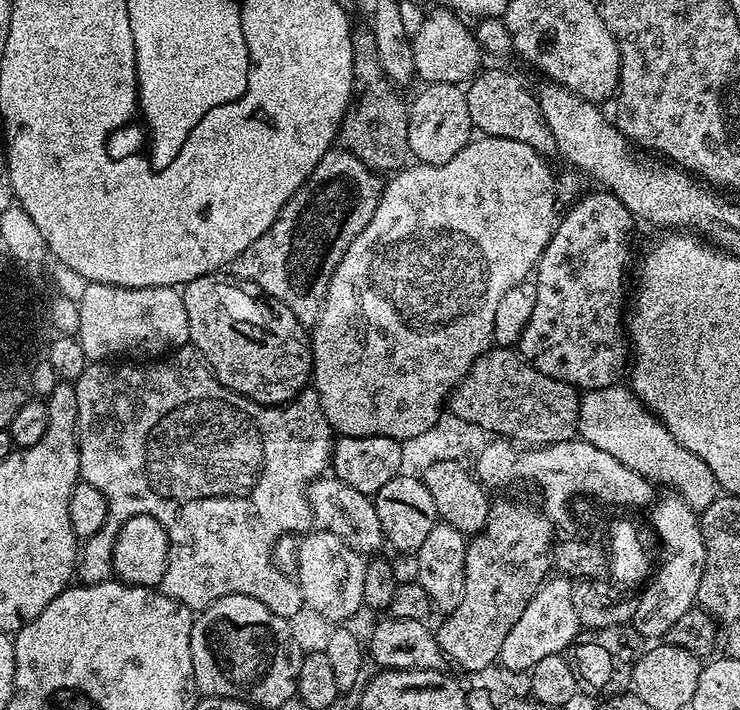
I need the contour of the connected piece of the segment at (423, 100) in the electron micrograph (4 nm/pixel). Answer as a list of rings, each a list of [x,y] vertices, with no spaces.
[[[428,84],[408,110],[409,153],[421,164],[450,162],[473,139],[474,129],[465,89],[459,84]]]

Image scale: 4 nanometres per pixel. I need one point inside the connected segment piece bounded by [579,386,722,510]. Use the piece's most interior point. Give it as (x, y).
(614, 419)

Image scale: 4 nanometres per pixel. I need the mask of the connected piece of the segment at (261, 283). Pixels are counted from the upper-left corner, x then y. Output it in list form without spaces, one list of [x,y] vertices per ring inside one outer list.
[[[329,150],[320,159],[303,188],[292,195],[278,218],[274,218],[270,230],[250,242],[230,266],[237,281],[253,289],[261,288],[269,301],[277,300],[272,302],[288,308],[302,322],[315,321],[330,278],[338,262],[342,262],[342,254],[366,230],[366,222],[374,218],[382,191],[382,180],[377,173],[347,150],[336,151]]]

